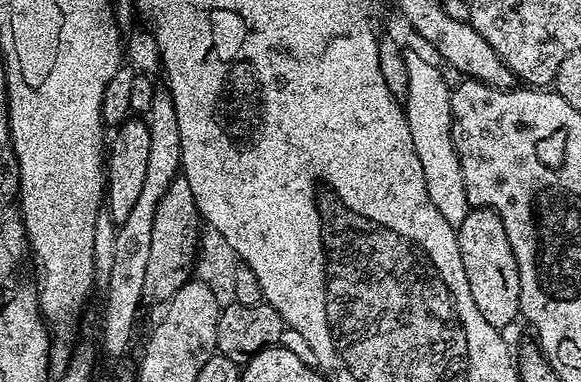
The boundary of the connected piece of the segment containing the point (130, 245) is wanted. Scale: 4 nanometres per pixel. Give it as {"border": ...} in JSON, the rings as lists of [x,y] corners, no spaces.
{"border":[[[161,90],[150,100],[150,113],[144,116],[146,124],[150,127],[150,149],[148,150],[148,171],[144,177],[143,189],[140,190],[139,199],[128,218],[117,227],[117,234],[112,238],[116,251],[112,260],[112,271],[108,282],[104,285],[106,302],[104,304],[104,316],[102,318],[102,344],[105,352],[112,358],[120,357],[126,350],[131,338],[140,302],[143,303],[145,275],[148,270],[149,251],[152,250],[152,226],[155,225],[155,214],[160,199],[167,193],[168,186],[172,186],[174,180],[179,179],[182,170],[182,151],[180,150],[180,125],[176,122],[176,106],[172,102],[169,91]]]}

